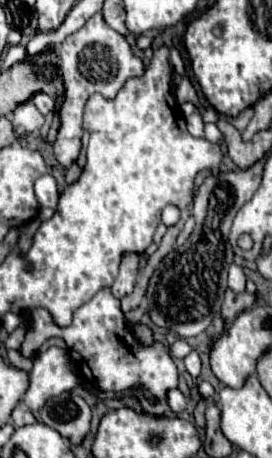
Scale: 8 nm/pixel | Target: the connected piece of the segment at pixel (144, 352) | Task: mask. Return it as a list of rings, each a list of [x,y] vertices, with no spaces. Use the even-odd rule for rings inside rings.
[[[102,288],[88,304],[82,304],[82,308],[74,312],[72,324],[66,328],[60,328],[58,324],[54,324],[54,320],[50,318],[46,310],[36,308],[30,314],[30,322],[28,322],[26,338],[20,346],[20,354],[26,358],[34,358],[40,346],[50,336],[60,336],[66,340],[66,346],[70,350],[70,358],[74,360],[74,364],[82,368],[82,362],[84,362],[84,366],[92,370],[92,376],[88,380],[94,382],[98,390],[102,392],[110,392],[110,390],[120,392],[120,390],[128,390],[142,384],[146,398],[154,400],[154,398],[166,398],[166,392],[178,386],[178,370],[168,350],[162,344],[154,344],[146,348],[134,340],[132,332],[126,328],[124,314],[120,310],[120,300],[112,296],[110,288]]]

